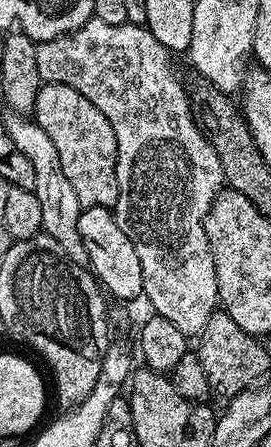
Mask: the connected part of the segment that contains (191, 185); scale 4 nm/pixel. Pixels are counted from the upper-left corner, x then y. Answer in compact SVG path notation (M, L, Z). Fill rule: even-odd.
M95 17L86 21L79 29L68 31L65 35L54 39L48 39L46 43L37 43L37 56L39 57L39 77L42 83L62 83L71 85L71 89L79 89L79 93L83 93L83 97L87 97L87 101L91 101L91 105L95 105L95 109L99 109L99 113L103 113L103 117L107 117L107 121L111 121L111 129L115 129L115 141L117 142L117 180L119 181L119 197L115 214L123 233L127 233L127 237L131 237L131 245L135 245L135 254L139 256L139 265L143 265L144 298L146 300L149 298L149 303L153 306L152 310L156 314L167 317L167 321L174 323L186 337L200 336L207 321L219 307L215 261L207 241L205 218L213 208L213 202L217 200L218 195L226 186L226 181L223 165L219 165L219 157L215 153L215 149L211 149L211 145L201 132L197 118L193 115L190 92L187 87L185 91L176 69L173 68L174 56L163 45L159 45L159 41L155 41L155 37L146 26L137 26L129 22L123 25L107 25L107 21L99 21Z

